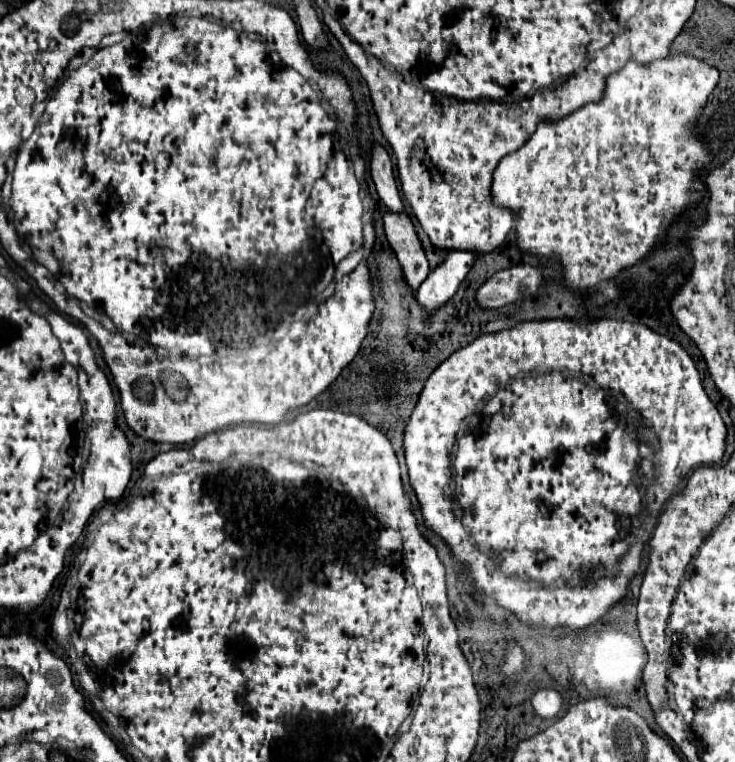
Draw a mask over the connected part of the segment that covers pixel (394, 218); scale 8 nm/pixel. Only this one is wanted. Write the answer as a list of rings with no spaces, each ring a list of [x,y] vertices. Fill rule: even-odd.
[[[389,210],[383,214],[383,224],[385,224],[385,236],[387,242],[391,244],[393,252],[399,258],[399,264],[403,266],[403,274],[407,284],[417,290],[419,284],[427,278],[429,274],[429,264],[425,258],[425,250],[419,242],[419,236],[415,232],[415,226],[407,212],[401,214],[391,214]]]

